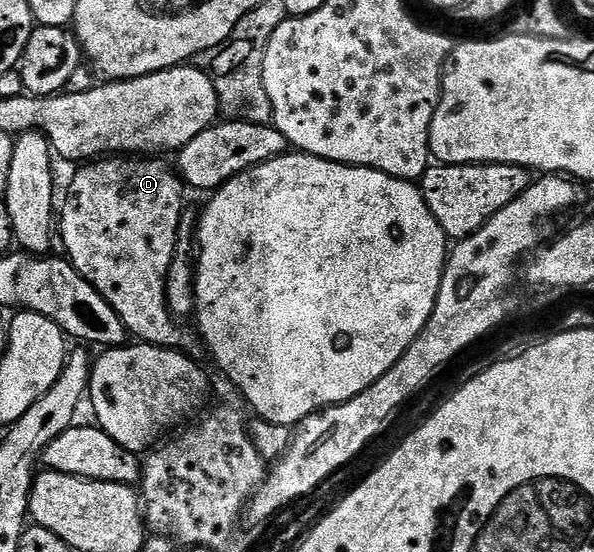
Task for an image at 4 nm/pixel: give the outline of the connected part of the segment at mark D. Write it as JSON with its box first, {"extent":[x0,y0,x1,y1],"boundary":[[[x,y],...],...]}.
{"extent":[60,158,196,353],"boundary":[[[99,158],[86,162],[70,180],[66,201],[60,204],[60,232],[65,255],[75,270],[116,310],[127,333],[141,343],[193,353],[196,336],[186,329],[166,305],[166,275],[178,241],[178,227],[184,211],[184,185],[175,169],[162,158]]]}

